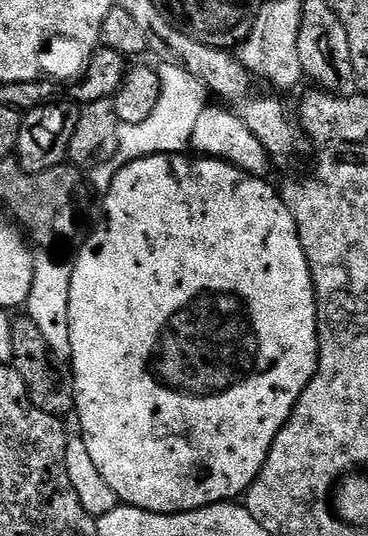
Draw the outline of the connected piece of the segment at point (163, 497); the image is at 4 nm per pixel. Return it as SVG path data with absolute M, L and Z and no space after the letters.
M158 153L152 157L137 159L125 167L121 167L121 171L117 171L117 175L111 181L110 189L106 190L104 196L107 198L103 201L103 222L100 223L99 230L80 247L79 254L76 255L75 261L73 260L71 265L72 281L69 287L67 329L69 331L69 341L72 344L69 369L75 378L74 416L79 417L80 430L78 429L78 432L82 436L85 447L89 447L89 455L93 459L93 464L97 466L97 471L101 471L101 479L105 479L105 483L109 483L109 487L113 487L113 491L119 497L120 502L124 506L157 513L197 511L198 508L205 508L223 502L234 502L236 499L242 498L248 487L257 479L257 475L273 447L273 439L277 439L281 427L290 419L297 399L301 399L305 387L309 387L309 383L319 366L319 308L315 298L315 284L311 278L311 268L299 238L297 223L293 219L289 207L283 202L280 190L278 188L274 189L268 182L269 180L247 174L227 161L209 156L187 156L183 153Z

